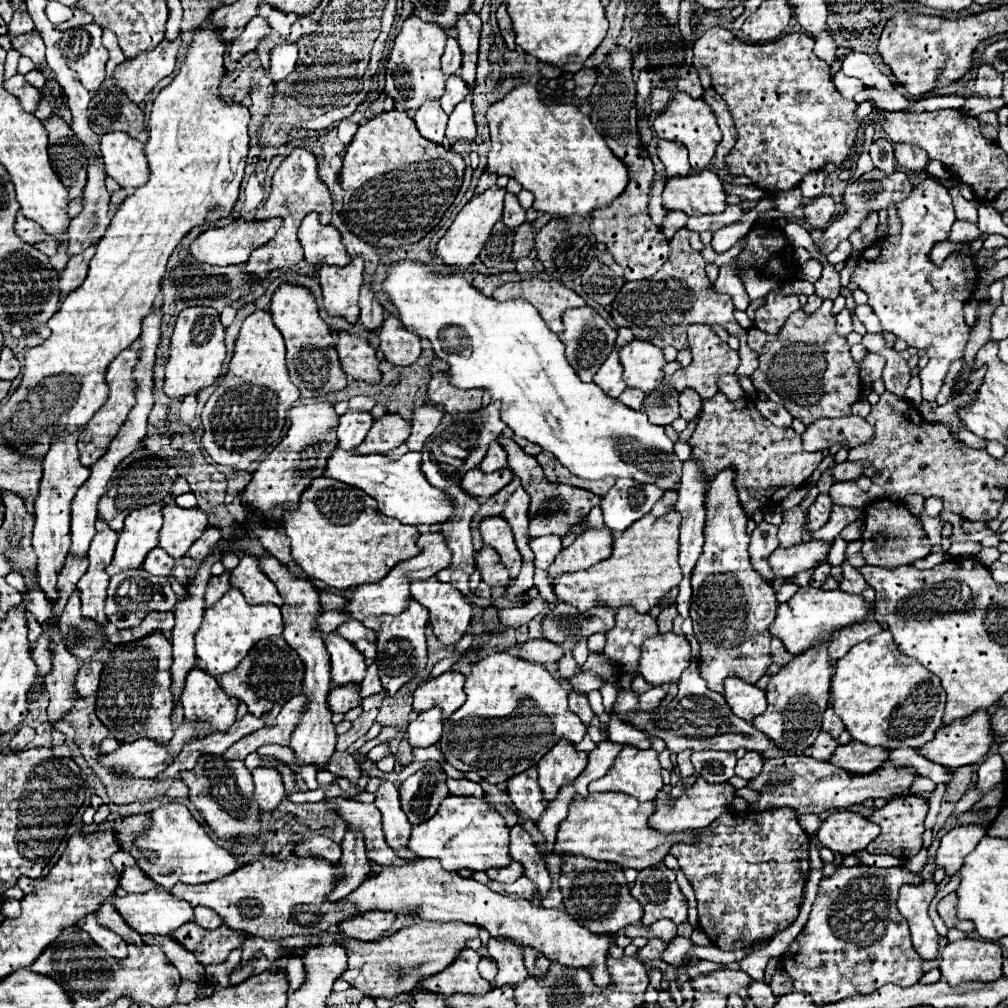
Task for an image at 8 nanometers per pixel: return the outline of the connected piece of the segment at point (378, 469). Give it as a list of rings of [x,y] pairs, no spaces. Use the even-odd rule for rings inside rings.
[[[334,450],[326,466],[326,476],[336,478],[348,486],[364,490],[378,502],[378,510],[386,516],[400,520],[402,524],[442,524],[454,518],[454,500],[444,490],[434,488],[420,470],[420,452],[408,452],[400,460],[392,462],[384,454],[346,454],[344,450]]]

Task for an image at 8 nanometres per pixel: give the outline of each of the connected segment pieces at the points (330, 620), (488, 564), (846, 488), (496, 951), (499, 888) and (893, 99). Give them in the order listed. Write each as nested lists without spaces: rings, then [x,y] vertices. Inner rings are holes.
[[[330,610],[330,612],[322,612],[322,616],[320,616],[320,620],[318,620],[318,630],[322,632],[322,636],[326,636],[326,634],[330,634],[330,632],[334,632],[336,630],[336,626],[338,624],[342,624],[344,622],[344,618],[342,618],[342,614],[338,614],[336,610]]]
[[[484,546],[482,550],[476,552],[476,568],[480,570],[482,580],[490,586],[494,586],[498,582],[508,584],[508,580],[510,580],[506,566],[502,566],[498,554],[490,546]]]
[[[834,482],[830,488],[830,498],[834,504],[842,504],[842,506],[854,506],[858,510],[866,508],[870,498],[864,490],[860,490],[856,486],[856,482]]]
[[[488,940],[488,956],[498,964],[498,974],[496,974],[496,986],[512,984],[516,986],[518,982],[524,982],[528,978],[528,972],[524,968],[523,948],[510,942],[502,940]]]
[[[520,876],[514,884],[490,882],[488,886],[490,886],[490,888],[494,888],[496,892],[500,892],[500,894],[520,894],[520,896],[524,896],[526,900],[532,900],[532,898],[536,896],[534,892],[538,892],[538,888],[534,886],[534,882],[532,882],[532,880],[528,880],[526,876]]]
[[[872,90],[872,92],[860,92],[858,96],[858,102],[864,102],[864,100],[872,100],[876,102],[876,108],[880,110],[906,110],[910,106],[910,100],[906,100],[900,92],[892,90],[892,92],[880,92],[880,90]]]

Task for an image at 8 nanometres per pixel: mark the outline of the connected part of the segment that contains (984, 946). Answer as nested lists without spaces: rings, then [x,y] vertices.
[[[974,938],[948,942],[942,950],[940,972],[950,986],[968,980],[994,982],[1002,976],[1002,948],[996,942]]]

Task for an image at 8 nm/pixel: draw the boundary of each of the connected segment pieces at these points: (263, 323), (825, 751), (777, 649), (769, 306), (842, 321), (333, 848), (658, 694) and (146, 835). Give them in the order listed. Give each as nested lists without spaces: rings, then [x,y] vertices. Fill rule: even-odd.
[[[256,310],[244,320],[228,374],[220,380],[202,412],[202,446],[216,464],[248,470],[282,436],[286,412],[300,398],[298,388],[288,376],[284,352],[282,334],[278,334],[268,312]]]
[[[820,732],[818,738],[816,738],[816,742],[814,742],[814,746],[812,746],[812,754],[810,756],[818,758],[820,762],[828,762],[832,758],[836,746],[838,746],[836,738],[830,738],[830,734]]]
[[[772,638],[770,654],[772,654],[772,664],[770,664],[770,666],[768,666],[768,670],[766,670],[766,674],[768,674],[768,676],[776,674],[782,666],[786,666],[786,664],[794,658],[790,652],[786,652],[786,648],[782,646],[782,642],[778,642],[776,638]]]
[[[770,292],[766,296],[766,304],[756,310],[754,326],[766,334],[778,334],[786,318],[798,308],[798,296],[780,296],[778,292]]]
[[[842,310],[838,316],[836,316],[836,326],[838,326],[838,332],[840,334],[850,334],[852,332],[852,316],[850,316],[850,310]]]
[[[312,836],[312,838],[298,842],[294,846],[294,854],[298,854],[298,856],[318,856],[318,858],[326,858],[330,862],[340,862],[342,850],[340,850],[340,844],[332,842],[326,836]]]
[[[658,686],[658,688],[650,688],[648,692],[644,692],[640,696],[640,710],[650,712],[650,710],[658,708],[660,702],[666,698],[666,692],[668,692],[668,686]]]
[[[164,804],[150,812],[150,820],[150,826],[134,840],[130,854],[136,858],[136,866],[158,886],[170,890],[178,882],[206,884],[238,868],[238,860],[224,848],[216,846],[184,804]]]

